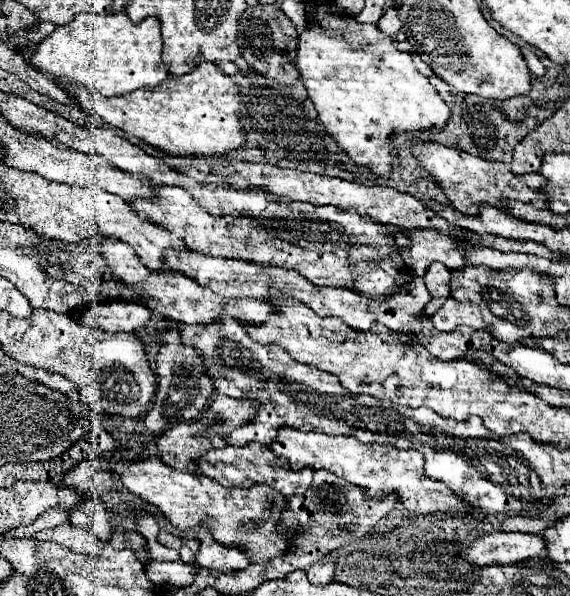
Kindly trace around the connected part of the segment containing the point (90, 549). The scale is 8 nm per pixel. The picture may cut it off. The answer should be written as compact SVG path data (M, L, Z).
M63 523L59 527L55 527L55 529L39 531L33 537L39 539L39 541L61 543L67 549L71 549L73 553L83 553L83 555L89 555L89 557L101 555L101 547L103 547L97 535L91 535L91 533L83 531L83 529L77 529L77 527L69 525L69 523Z

